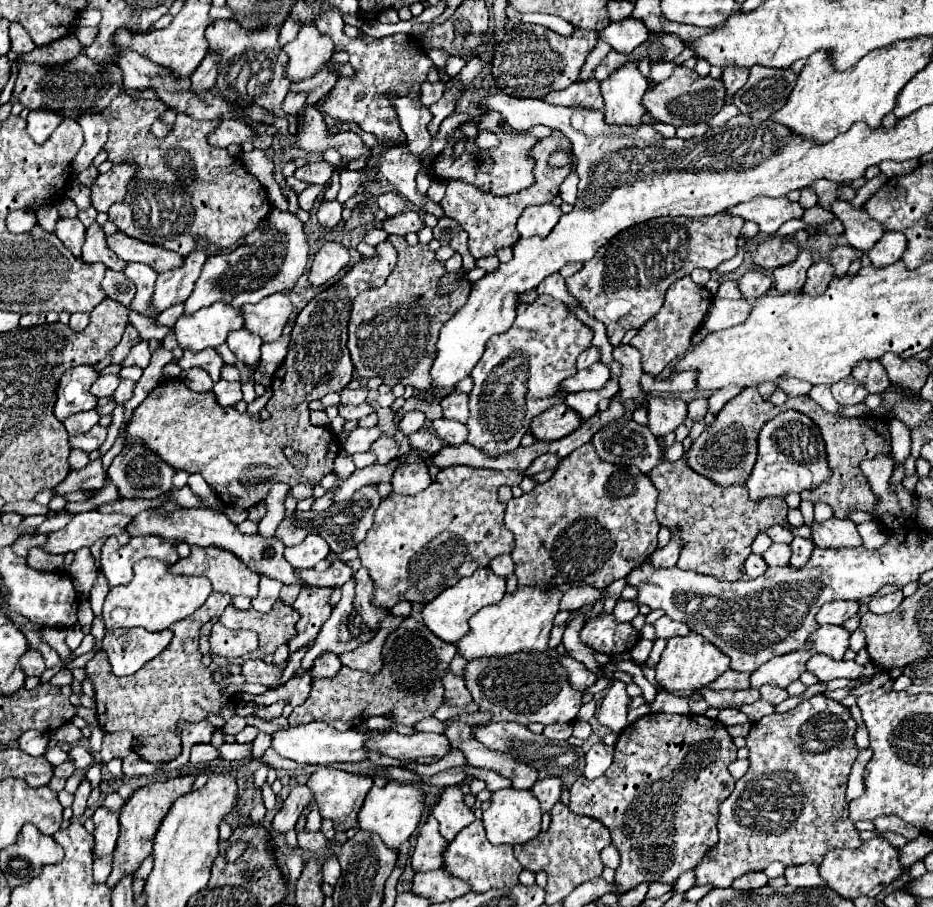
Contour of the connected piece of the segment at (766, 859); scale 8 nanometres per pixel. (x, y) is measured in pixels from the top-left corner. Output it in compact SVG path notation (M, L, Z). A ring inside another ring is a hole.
M817 694L809 700L803 700L797 708L771 714L753 724L747 734L749 748L749 770L743 778L737 780L735 790L727 800L719 804L719 842L711 848L705 858L695 868L697 884L713 884L717 888L727 888L731 882L745 872L765 870L771 862L781 862L783 866L799 866L805 862L821 864L823 856L835 848L859 848L863 842L859 830L849 820L849 804L845 798L847 778L851 766L859 754L855 746L855 720L849 710L835 700ZM817 742L827 742L825 748L817 748Z

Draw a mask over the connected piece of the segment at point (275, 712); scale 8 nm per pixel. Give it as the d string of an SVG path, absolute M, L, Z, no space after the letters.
M279 700L279 702L271 704L271 706L259 706L257 712L253 712L251 716L269 722L269 720L273 720L273 718L279 718L279 716L283 714L283 708L285 708L285 706L287 706L287 700Z

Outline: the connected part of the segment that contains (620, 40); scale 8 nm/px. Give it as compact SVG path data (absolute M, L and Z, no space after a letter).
M623 18L619 22L611 22L607 28L599 32L599 38L611 44L615 52L631 54L637 46L641 46L649 38L649 30L637 18Z

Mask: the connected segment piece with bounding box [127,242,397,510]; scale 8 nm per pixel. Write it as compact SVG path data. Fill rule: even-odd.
M391 242L377 246L377 258L363 258L335 286L319 292L297 316L291 332L289 352L273 374L273 398L268 402L269 420L239 414L235 408L217 404L213 392L191 392L181 380L163 380L141 406L133 412L127 426L127 438L143 440L175 470L201 474L223 504L251 508L265 500L275 482L295 486L309 482L317 486L321 478L333 472L333 462L341 450L327 428L315 428L309 422L307 404L321 400L329 392L343 390L353 378L353 364L347 350L347 322L355 296L367 288L383 286L397 262ZM285 446L295 446L309 460L305 470L293 468L283 456Z

